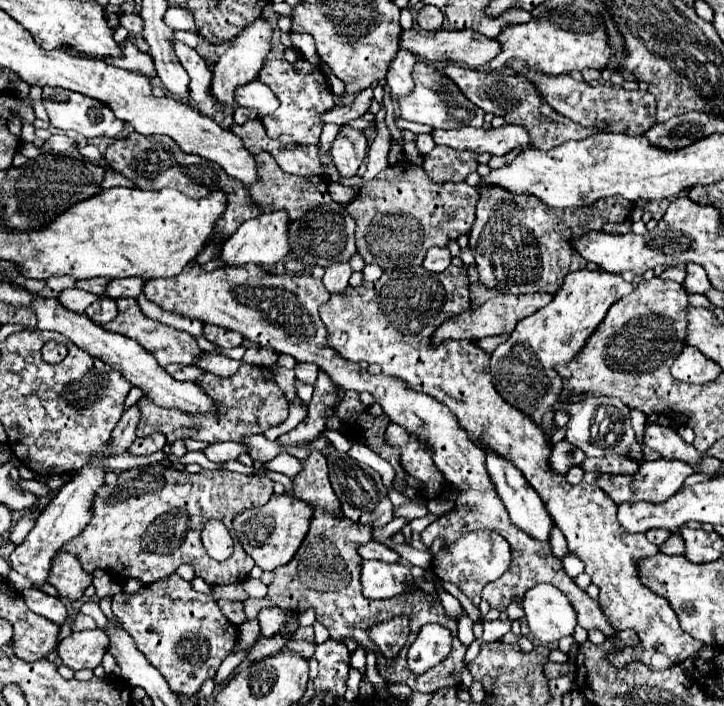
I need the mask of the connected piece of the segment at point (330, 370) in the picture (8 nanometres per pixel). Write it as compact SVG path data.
M186 264L186 268L174 278L146 280L144 296L160 308L176 312L180 316L242 332L246 340L264 348L274 348L278 354L290 354L292 358L296 358L296 362L314 362L340 388L354 392L370 392L392 422L404 426L408 432L418 432L418 438L428 442L428 446L434 450L434 464L442 470L444 478L450 484L460 488L456 512L440 516L420 534L420 540L426 546L432 544L428 542L428 534L432 534L432 538L444 536L444 544L450 544L464 536L466 530L494 530L508 540L512 550L512 562L510 568L498 580L486 584L482 592L482 598L488 600L492 608L504 612L508 604L514 602L514 598L520 600L530 588L534 588L534 584L546 582L564 592L564 596L578 612L578 624L584 630L596 628L606 638L616 636L616 630L602 614L598 600L592 600L564 572L562 560L552 554L550 542L530 540L530 536L526 536L526 532L522 532L510 520L506 506L496 494L486 472L484 450L466 436L466 430L458 424L458 420L454 420L454 414L444 404L438 404L432 396L426 396L422 392L410 392L406 384L390 376L364 372L358 364L342 358L338 352L326 346L326 328L318 316L318 308L328 302L330 294L320 278L314 278L312 274L270 274L264 272L264 268L258 264L244 264L242 268L220 268L214 272L202 270L198 264Z

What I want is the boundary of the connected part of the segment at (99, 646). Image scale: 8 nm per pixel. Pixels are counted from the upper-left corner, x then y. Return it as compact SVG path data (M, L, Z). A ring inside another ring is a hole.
M98 628L74 632L58 644L58 656L62 658L62 664L72 670L94 670L106 654L106 644L110 644L110 640L106 640L106 634Z

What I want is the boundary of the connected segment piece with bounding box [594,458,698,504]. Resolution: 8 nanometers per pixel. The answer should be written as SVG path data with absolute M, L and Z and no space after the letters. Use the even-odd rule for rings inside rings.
M654 460L654 462L642 462L640 464L640 470L638 474L634 476L610 476L610 474L598 474L594 476L596 484L616 502L638 502L638 500L644 500L644 502L650 502L650 504L658 504L658 502L664 502L668 500L674 492L678 492L678 488L682 488L684 480L690 476L690 474L696 474L698 468L694 468L692 464L686 464L686 462L678 462L678 460Z

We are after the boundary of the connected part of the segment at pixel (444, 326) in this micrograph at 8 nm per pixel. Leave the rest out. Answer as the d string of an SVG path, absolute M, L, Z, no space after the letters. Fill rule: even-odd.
M476 282L470 284L470 308L458 316L452 316L450 320L444 320L438 330L432 336L432 348L440 346L446 340L480 340L486 336L498 336L498 334L510 334L516 328L516 322L538 312L546 304L552 302L552 294L524 294L524 296L514 296L514 294L504 294L486 288L484 284Z

